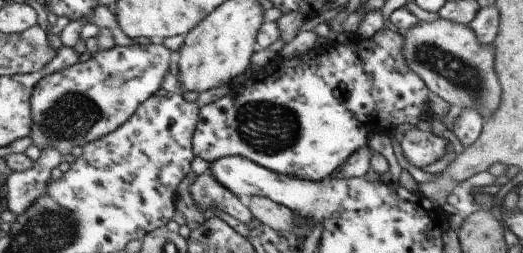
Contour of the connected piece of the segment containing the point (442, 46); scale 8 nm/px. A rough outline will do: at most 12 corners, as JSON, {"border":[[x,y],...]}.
{"border":[[467,24],[404,31],[407,65],[486,124],[502,104],[494,43]]}

